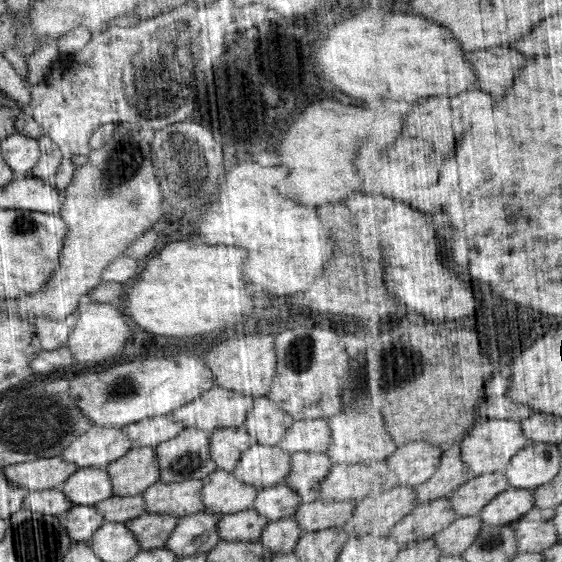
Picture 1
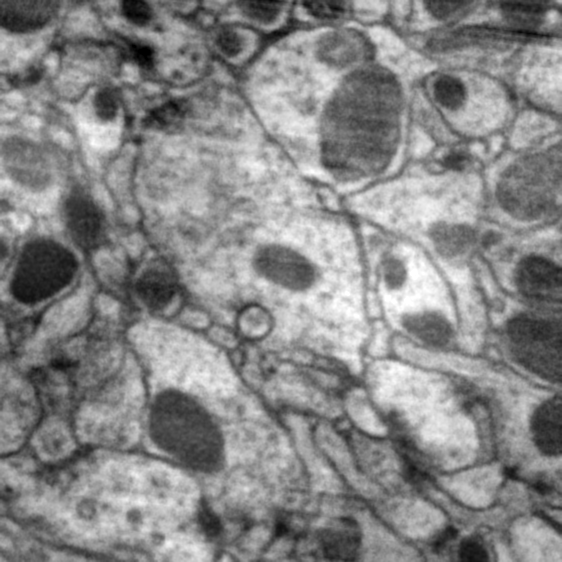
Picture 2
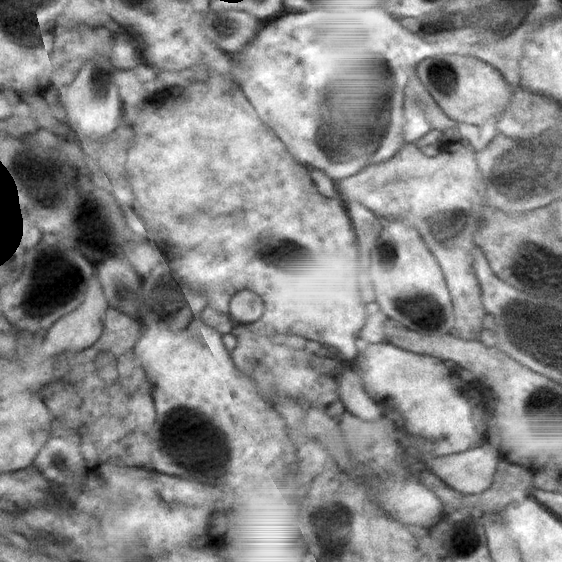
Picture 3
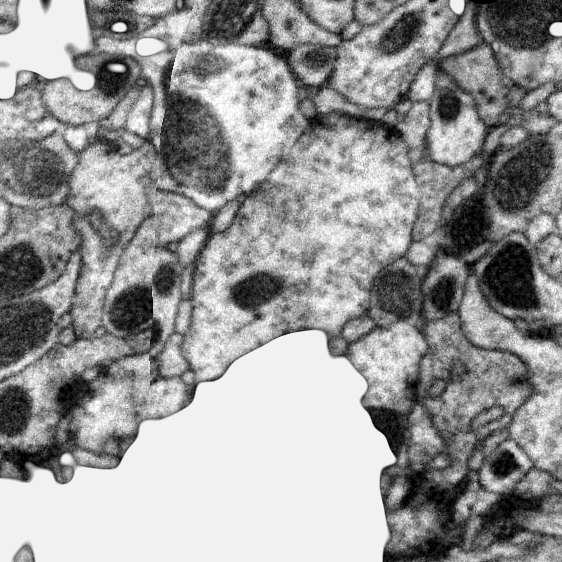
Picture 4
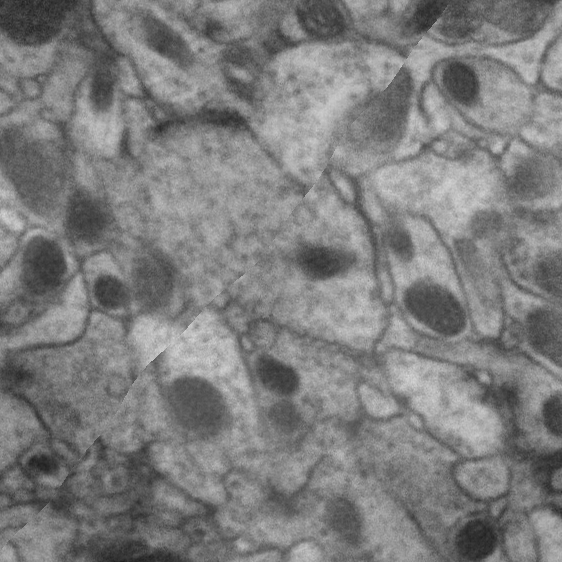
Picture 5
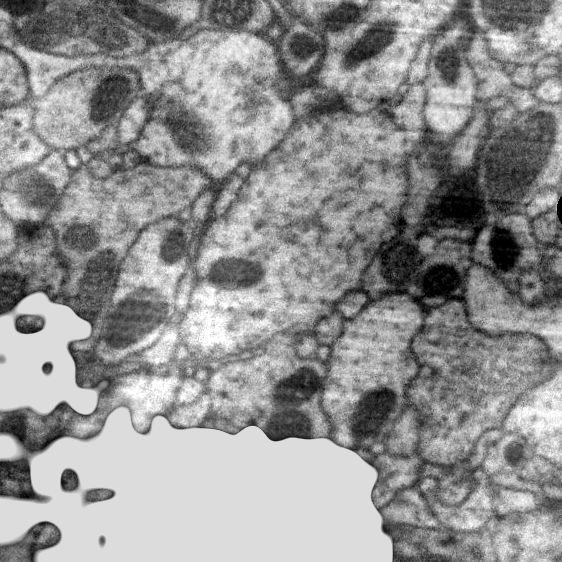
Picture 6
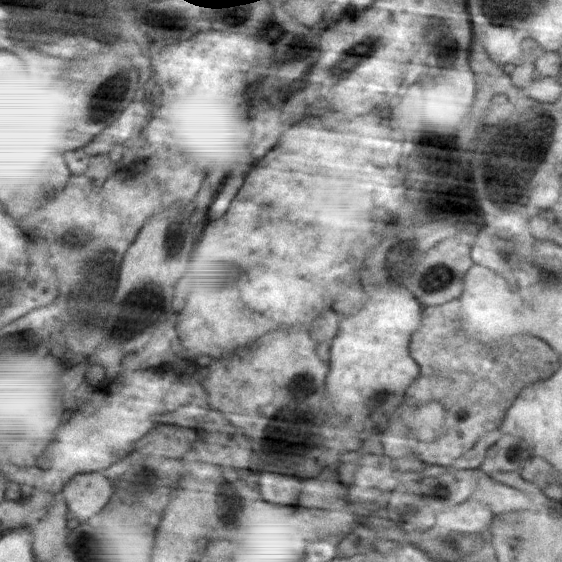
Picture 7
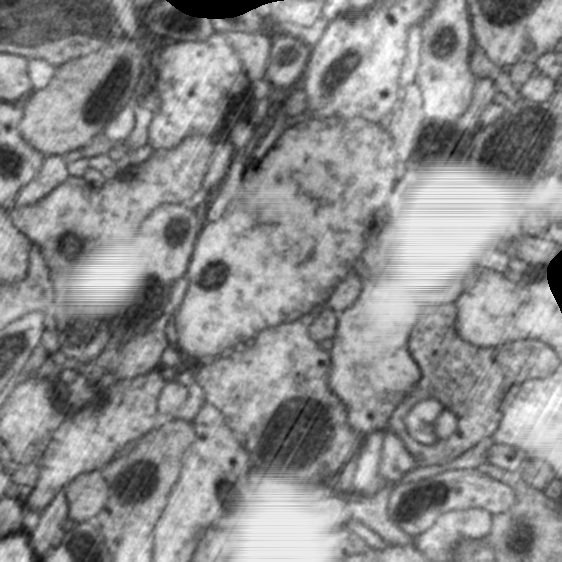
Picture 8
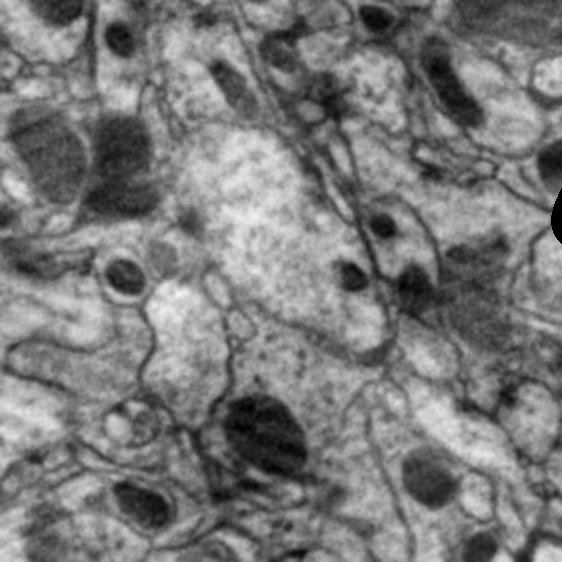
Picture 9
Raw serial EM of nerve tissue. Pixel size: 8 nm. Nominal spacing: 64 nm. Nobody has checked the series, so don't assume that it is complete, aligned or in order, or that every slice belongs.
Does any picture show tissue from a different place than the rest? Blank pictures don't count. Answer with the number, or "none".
1

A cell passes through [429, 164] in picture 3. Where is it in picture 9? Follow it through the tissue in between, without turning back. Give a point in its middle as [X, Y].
[486, 232]

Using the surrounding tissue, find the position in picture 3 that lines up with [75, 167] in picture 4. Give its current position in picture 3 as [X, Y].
[481, 168]

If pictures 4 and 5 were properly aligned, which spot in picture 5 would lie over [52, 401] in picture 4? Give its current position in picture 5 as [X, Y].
[521, 405]

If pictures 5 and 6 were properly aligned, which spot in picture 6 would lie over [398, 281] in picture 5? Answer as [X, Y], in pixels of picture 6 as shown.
[172, 294]

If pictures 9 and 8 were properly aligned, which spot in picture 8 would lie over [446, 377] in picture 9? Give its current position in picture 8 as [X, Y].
[115, 377]

